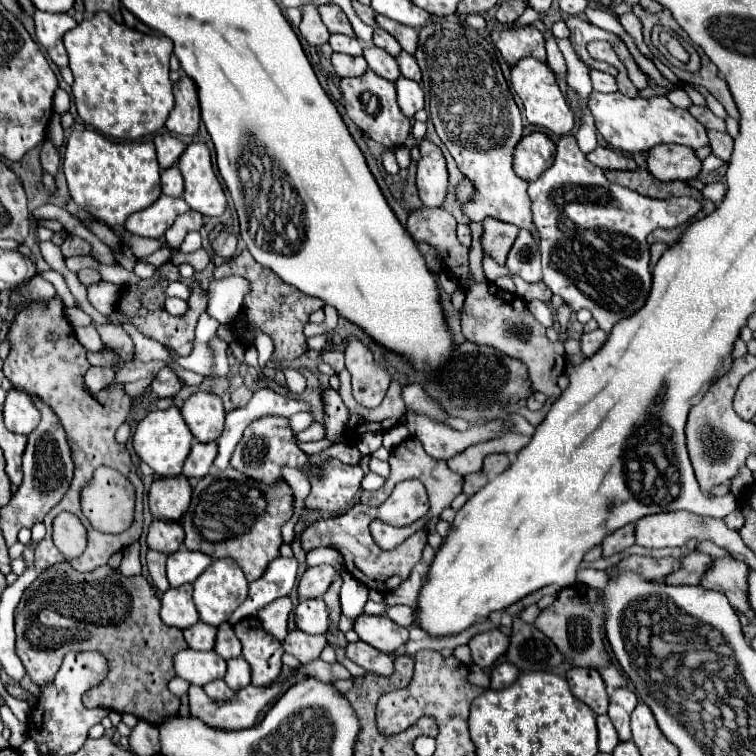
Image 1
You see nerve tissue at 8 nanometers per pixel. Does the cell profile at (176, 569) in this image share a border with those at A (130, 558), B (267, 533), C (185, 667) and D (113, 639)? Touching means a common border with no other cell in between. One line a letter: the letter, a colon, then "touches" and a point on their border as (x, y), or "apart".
A: apart
B: touches (199, 551)
C: apart
D: apart

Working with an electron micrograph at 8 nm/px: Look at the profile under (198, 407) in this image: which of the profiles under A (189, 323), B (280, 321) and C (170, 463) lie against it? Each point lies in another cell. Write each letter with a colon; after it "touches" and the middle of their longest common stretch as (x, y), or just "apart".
A: apart
B: apart
C: touches (186, 424)

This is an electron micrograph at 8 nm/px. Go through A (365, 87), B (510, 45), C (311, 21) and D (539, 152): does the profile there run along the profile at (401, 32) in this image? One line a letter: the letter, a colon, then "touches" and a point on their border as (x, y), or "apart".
A: apart
B: apart
C: apart
D: apart

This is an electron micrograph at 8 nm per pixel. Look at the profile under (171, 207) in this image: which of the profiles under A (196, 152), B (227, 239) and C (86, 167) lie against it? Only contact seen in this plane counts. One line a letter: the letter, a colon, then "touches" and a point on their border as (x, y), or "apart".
A: touches (185, 201)
B: apart
C: touches (140, 209)

